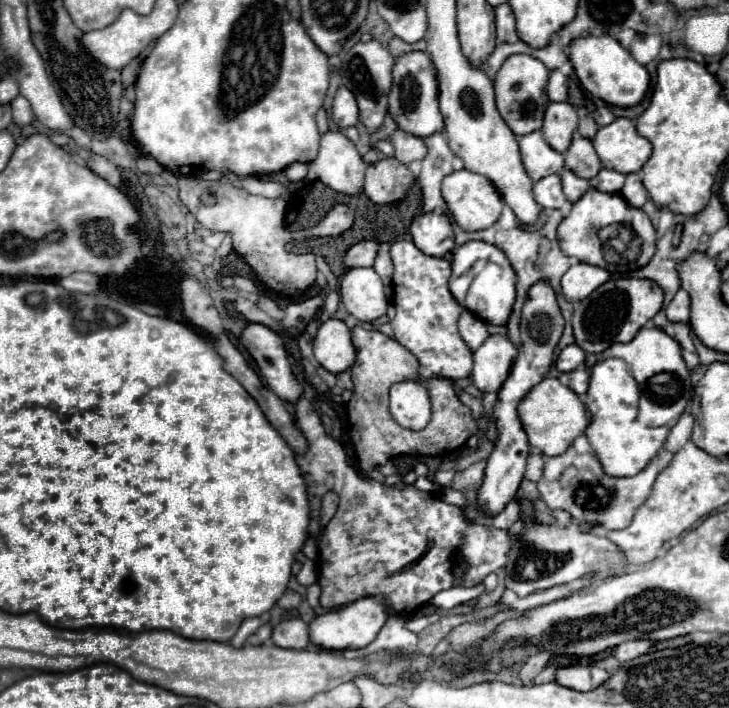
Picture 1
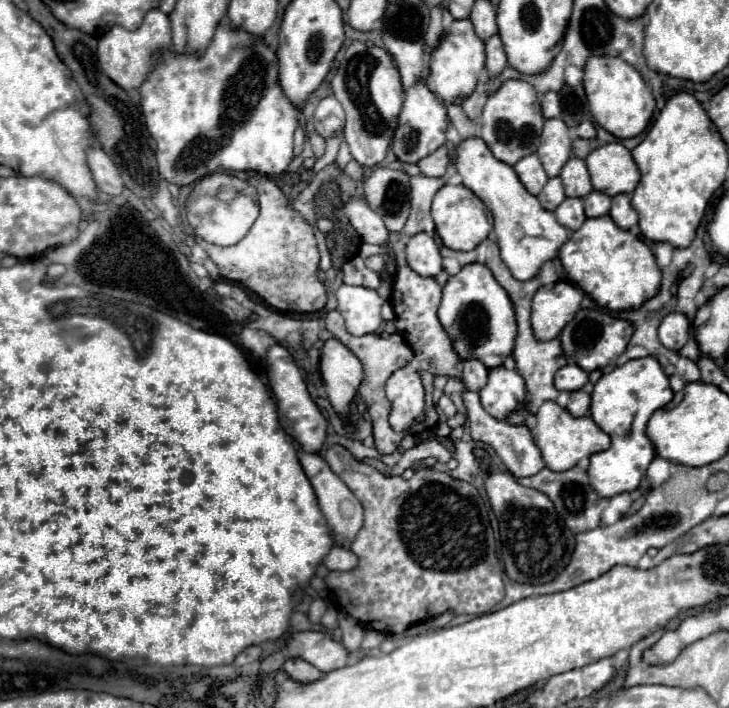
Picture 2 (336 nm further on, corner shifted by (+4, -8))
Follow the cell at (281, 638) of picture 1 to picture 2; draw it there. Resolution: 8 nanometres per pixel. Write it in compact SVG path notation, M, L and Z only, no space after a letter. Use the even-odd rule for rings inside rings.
M301 658L287 660L287 662L283 664L283 670L285 670L293 680L297 680L297 682L311 682L311 680L321 678L321 672L319 672L315 666L311 666L311 664L307 664L305 660L301 660Z

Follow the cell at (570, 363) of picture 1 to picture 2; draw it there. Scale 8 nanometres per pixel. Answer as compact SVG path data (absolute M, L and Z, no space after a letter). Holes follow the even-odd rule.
M565 364L555 374L555 388L557 390L581 390L587 384L587 372L583 372L577 364Z

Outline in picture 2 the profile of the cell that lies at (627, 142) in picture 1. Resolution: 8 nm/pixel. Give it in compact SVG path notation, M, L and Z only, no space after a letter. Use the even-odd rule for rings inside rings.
M619 142L599 146L585 162L593 188L607 196L631 194L641 178L631 152Z

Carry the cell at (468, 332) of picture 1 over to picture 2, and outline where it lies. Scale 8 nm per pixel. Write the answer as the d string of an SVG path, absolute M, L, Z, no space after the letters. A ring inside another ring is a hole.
M467 358L463 360L463 382L467 390L475 390L479 392L485 382L487 382L487 368L481 360L477 358Z

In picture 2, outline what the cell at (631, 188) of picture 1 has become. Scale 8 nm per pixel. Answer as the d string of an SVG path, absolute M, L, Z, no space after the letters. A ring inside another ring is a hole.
M617 194L613 196L613 204L611 204L611 212L609 216L615 220L615 224L619 228L625 230L637 230L637 212L631 206L631 198L627 194Z

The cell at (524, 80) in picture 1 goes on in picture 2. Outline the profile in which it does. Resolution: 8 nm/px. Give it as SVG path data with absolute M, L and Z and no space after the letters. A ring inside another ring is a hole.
M507 80L495 94L489 96L483 108L481 124L481 138L485 140L493 156L513 166L517 160L537 152L539 148L541 130L545 124L539 108L539 94L525 80Z

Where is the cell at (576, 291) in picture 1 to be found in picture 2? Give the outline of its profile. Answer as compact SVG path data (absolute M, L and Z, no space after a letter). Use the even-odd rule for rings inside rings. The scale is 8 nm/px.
M567 280L541 286L535 294L531 312L535 336L541 340L557 338L565 324L573 320L575 312L581 308L583 298L585 292Z

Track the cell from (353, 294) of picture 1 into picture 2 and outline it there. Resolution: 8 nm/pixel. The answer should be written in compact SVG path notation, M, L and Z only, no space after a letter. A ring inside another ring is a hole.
M343 284L337 290L337 300L339 300L337 310L343 314L347 330L353 336L371 334L381 326L383 298L375 290L363 288L363 286Z

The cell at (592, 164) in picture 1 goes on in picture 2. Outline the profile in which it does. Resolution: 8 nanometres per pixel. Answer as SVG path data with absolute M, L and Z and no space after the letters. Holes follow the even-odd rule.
M571 158L563 166L559 178L563 180L563 188L565 188L567 196L583 198L583 196L587 196L593 190L593 184L591 184L587 166L585 166L585 160L581 160L581 158Z

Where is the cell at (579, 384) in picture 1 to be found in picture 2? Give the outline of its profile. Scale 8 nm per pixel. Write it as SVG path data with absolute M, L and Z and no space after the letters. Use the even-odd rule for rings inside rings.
M583 390L571 392L567 410L569 410L573 416L585 416L585 414L589 412L589 394L583 392Z

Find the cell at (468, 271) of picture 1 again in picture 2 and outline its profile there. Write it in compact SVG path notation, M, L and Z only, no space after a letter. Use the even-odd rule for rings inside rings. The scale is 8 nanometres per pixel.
M467 264L459 274L447 280L439 306L439 320L451 336L461 360L477 358L487 368L495 368L501 366L503 360L513 352L513 340L517 334L515 310L511 308L507 292L503 292L503 286L499 286L485 264Z

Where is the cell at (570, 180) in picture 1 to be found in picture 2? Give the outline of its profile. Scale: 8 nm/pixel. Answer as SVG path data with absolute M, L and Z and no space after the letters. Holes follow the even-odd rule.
M565 198L563 204L557 206L555 218L559 224L563 224L569 230L577 230L585 222L585 212L583 212L583 202L581 198Z

